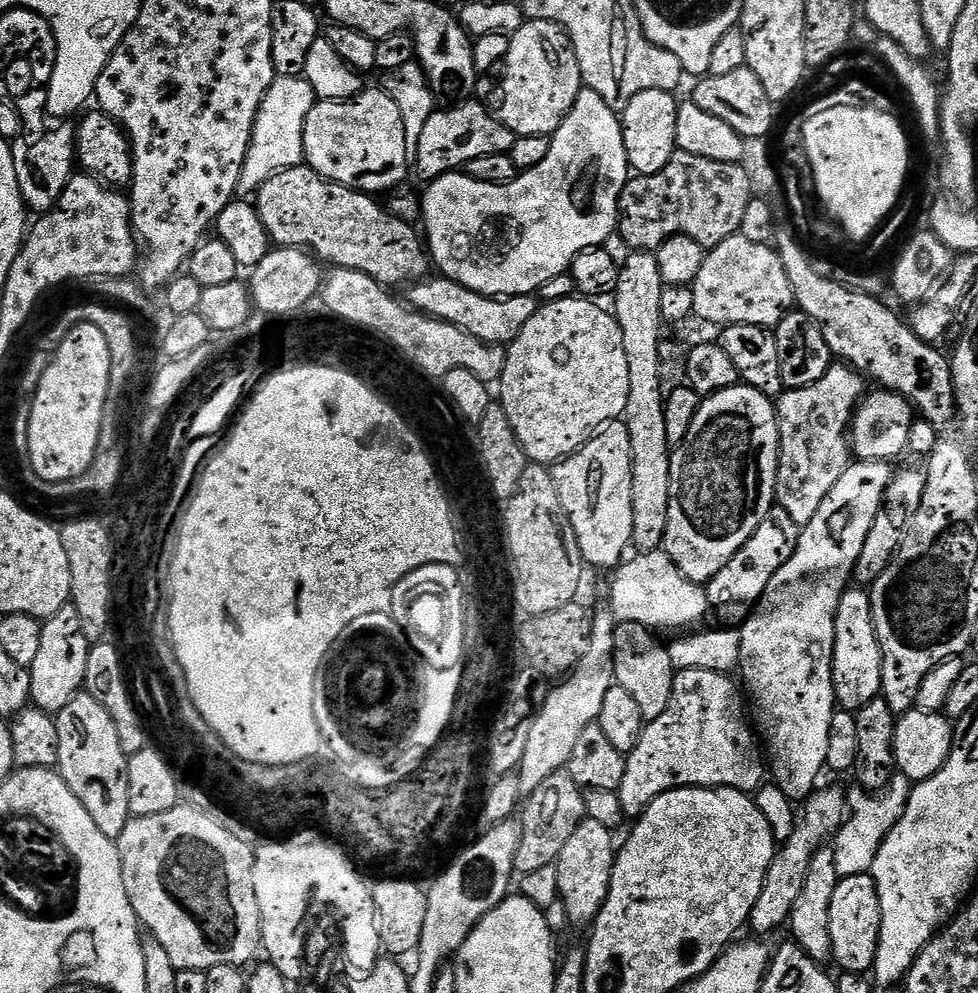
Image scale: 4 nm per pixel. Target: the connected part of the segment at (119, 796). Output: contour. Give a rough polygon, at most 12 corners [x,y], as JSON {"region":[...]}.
{"region":[[106,706],[60,712],[58,771],[119,841],[132,816],[128,755]]}

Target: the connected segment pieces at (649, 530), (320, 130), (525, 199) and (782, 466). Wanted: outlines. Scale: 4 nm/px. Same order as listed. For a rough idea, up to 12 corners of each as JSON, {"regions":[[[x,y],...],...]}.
{"regions":[[[652,250],[620,266],[614,315],[630,398],[632,544],[664,543],[670,514],[658,350],[666,287]],[[394,98],[317,100],[304,159],[321,178],[391,193],[410,172]],[[581,87],[508,184],[422,195],[431,263],[531,296],[617,231],[618,113]],[[843,362],[775,401],[776,504],[809,524],[850,463],[865,377]]]}

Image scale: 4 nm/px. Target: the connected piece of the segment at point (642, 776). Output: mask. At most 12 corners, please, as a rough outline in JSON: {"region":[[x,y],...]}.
{"region":[[677,671],[627,753],[638,818],[675,788],[764,787],[766,756],[727,672]]}

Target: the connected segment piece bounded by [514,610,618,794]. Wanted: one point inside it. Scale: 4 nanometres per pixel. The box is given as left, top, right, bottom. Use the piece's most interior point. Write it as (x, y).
(569, 708)

